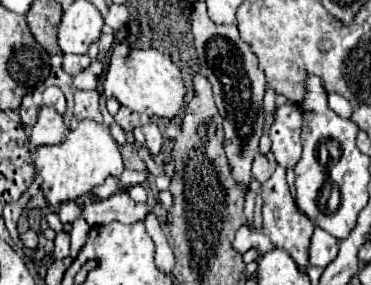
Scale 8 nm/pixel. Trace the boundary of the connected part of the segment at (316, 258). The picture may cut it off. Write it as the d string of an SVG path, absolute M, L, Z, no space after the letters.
M314 229L310 237L310 253L308 253L308 265L326 267L334 257L338 255L338 239L326 233L324 229Z

